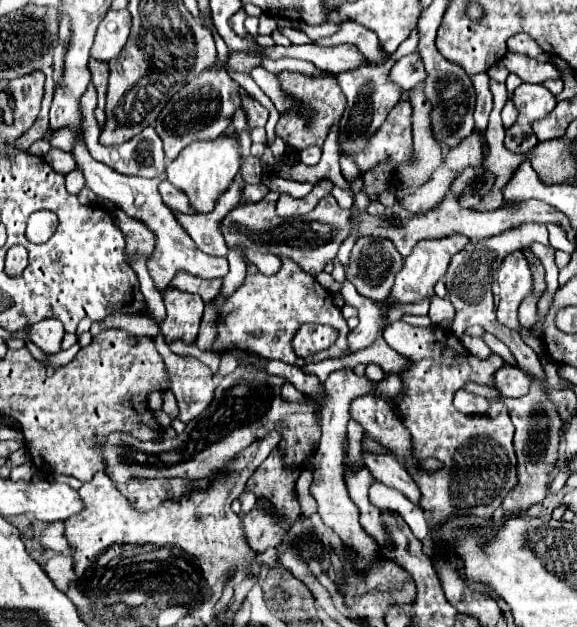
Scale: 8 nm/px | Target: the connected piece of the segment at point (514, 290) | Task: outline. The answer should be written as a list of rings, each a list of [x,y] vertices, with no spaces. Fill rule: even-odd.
[[[520,250],[508,254],[496,276],[500,284],[500,304],[496,310],[498,322],[510,330],[518,330],[522,328],[518,324],[518,306],[532,290],[532,274],[524,254]]]

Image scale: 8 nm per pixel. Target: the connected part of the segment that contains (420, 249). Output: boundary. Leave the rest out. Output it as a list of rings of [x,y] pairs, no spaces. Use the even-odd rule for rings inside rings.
[[[444,236],[444,238],[436,238],[436,240],[420,240],[412,254],[408,258],[404,258],[404,266],[402,270],[396,274],[396,284],[392,288],[392,300],[396,302],[418,302],[426,296],[434,296],[434,284],[446,274],[448,264],[450,264],[450,256],[460,252],[470,240],[466,236]]]

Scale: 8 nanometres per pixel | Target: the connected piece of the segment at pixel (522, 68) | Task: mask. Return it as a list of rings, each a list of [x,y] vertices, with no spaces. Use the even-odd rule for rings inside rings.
[[[508,52],[504,58],[502,58],[504,66],[522,78],[522,82],[544,82],[548,78],[560,78],[558,70],[554,64],[550,62],[538,62],[538,60],[532,60],[524,54],[514,54],[514,52]]]

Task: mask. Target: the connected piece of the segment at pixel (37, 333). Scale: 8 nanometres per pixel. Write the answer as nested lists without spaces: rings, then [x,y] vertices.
[[[42,320],[30,328],[30,340],[48,356],[60,352],[64,328],[62,322],[56,320]]]

